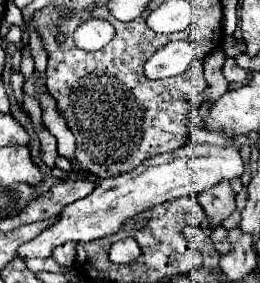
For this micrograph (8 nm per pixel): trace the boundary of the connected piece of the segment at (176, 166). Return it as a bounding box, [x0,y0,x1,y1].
[17,142,244,260]

